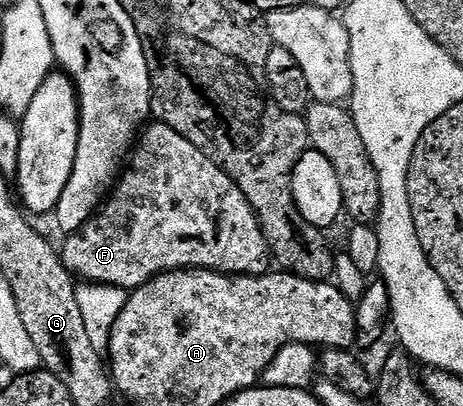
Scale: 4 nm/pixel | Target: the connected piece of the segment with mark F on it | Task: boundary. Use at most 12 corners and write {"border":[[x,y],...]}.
{"border":[[169,125],[139,134],[69,271],[269,272],[243,191]]}

